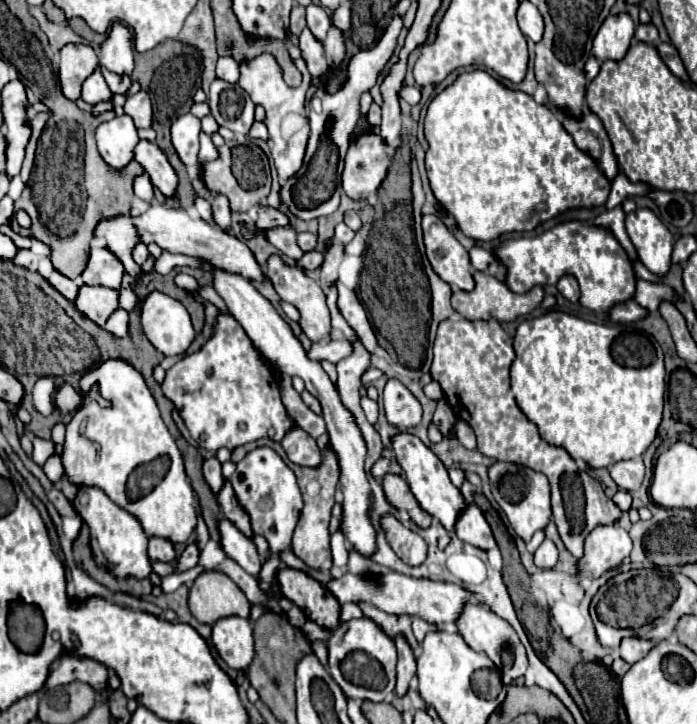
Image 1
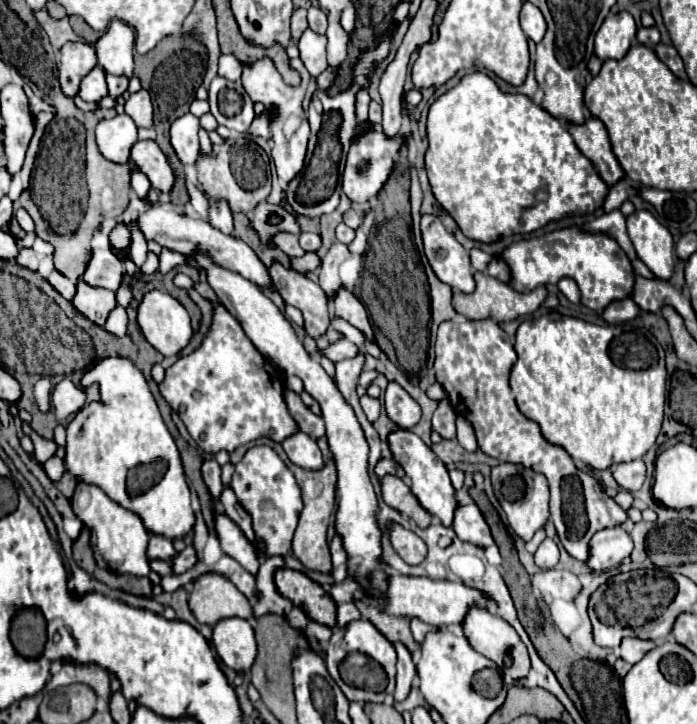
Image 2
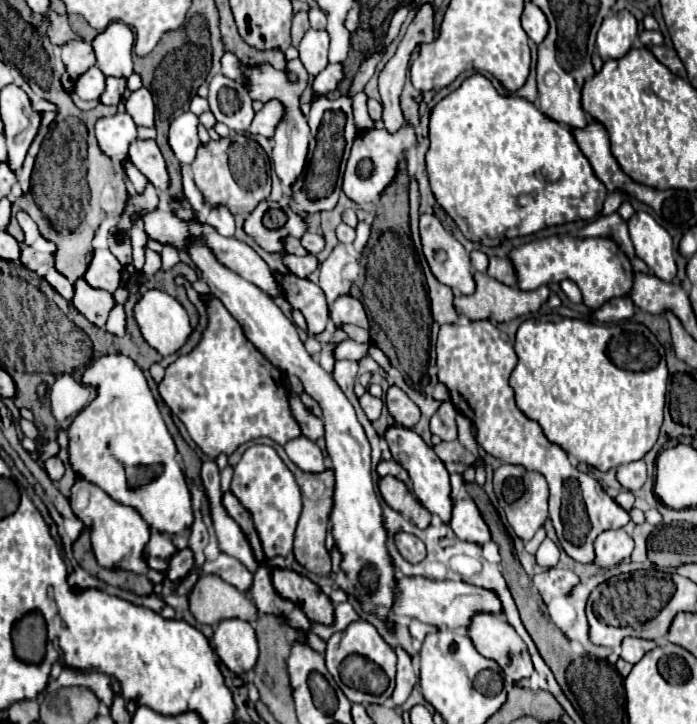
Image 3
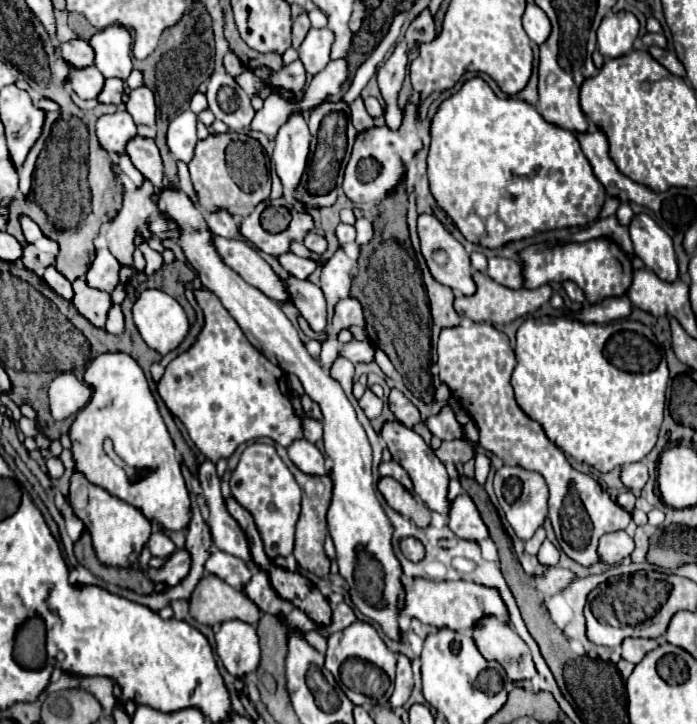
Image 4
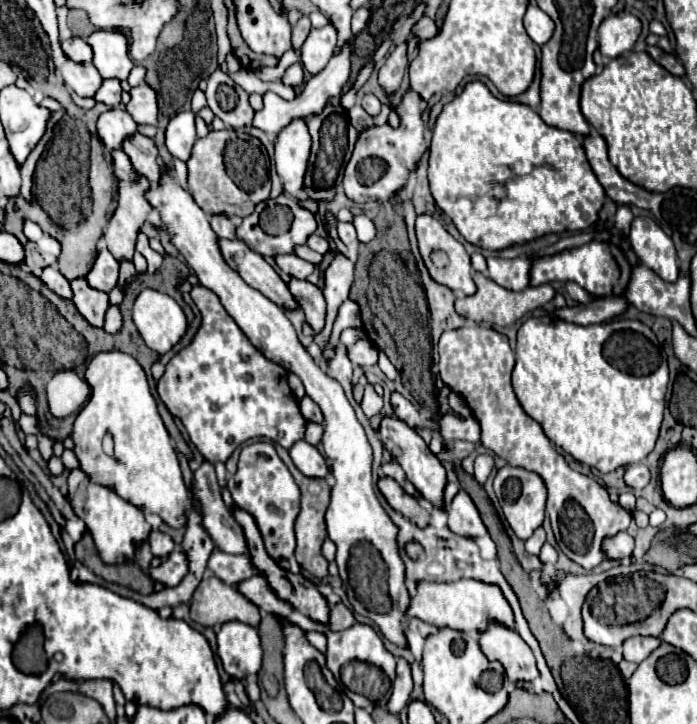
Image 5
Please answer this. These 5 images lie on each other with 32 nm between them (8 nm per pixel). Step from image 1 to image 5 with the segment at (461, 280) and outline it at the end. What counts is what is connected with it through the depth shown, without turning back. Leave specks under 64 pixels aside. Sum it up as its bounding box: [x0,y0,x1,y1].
[416,214,476,294]

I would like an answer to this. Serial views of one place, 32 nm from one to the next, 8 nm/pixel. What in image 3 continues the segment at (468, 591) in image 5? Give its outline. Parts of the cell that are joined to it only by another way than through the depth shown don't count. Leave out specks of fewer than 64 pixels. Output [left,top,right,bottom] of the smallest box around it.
[392,578,502,628]

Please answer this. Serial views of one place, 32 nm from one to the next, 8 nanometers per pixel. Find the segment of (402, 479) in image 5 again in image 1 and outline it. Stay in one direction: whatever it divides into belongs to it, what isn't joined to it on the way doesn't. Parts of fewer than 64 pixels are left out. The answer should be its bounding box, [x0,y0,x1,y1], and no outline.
[372,458,394,480]

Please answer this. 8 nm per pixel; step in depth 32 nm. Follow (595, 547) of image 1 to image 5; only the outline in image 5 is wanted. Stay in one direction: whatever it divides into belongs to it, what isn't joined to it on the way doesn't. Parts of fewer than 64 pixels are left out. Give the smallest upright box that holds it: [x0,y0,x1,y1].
[602,532,634,560]

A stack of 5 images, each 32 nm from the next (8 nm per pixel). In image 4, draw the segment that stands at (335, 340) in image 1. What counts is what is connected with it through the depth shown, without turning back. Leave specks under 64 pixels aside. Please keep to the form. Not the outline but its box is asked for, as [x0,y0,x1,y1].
[340,340,374,364]

